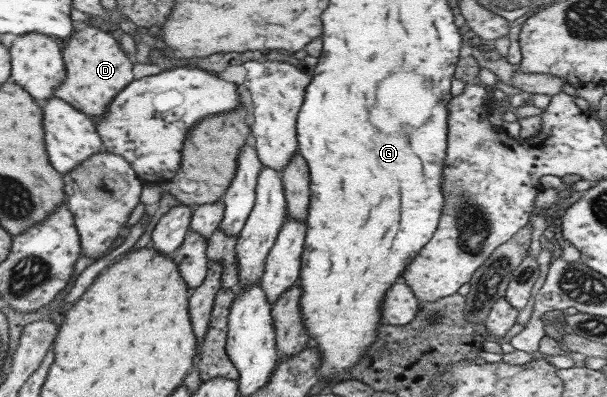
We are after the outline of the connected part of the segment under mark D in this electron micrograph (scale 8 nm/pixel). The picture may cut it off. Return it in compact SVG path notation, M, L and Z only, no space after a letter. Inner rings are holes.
M95 25L77 26L60 52L65 79L61 86L55 87L53 95L90 117L103 117L111 99L133 80L131 58L113 37Z

